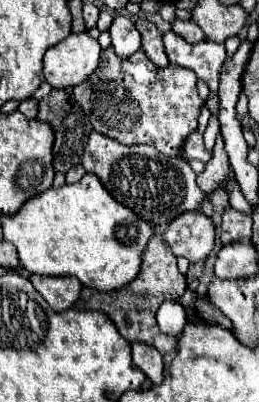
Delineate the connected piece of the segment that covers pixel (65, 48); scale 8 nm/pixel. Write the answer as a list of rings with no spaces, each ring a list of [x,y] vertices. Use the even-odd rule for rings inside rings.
[[[87,31],[71,33],[67,39],[49,47],[43,59],[47,83],[55,89],[65,89],[87,81],[99,65],[101,47]]]

